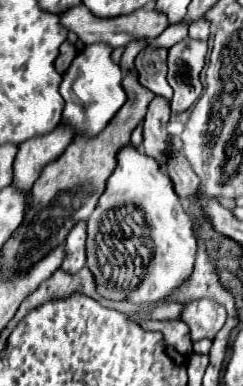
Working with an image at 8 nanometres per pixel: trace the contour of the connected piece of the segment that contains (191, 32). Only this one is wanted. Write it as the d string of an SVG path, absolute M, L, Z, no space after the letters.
M206 19L196 21L196 25L190 25L190 29L188 29L188 37L196 39L196 41L206 41L208 35L210 35L210 25Z

